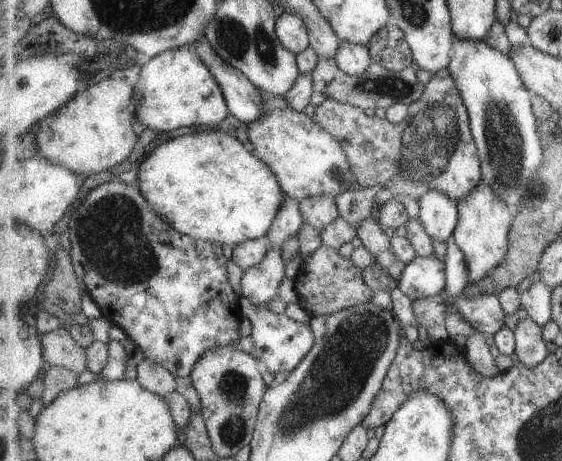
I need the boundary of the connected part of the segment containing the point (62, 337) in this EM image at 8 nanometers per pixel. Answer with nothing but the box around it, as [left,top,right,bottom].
[42,329,88,375]

